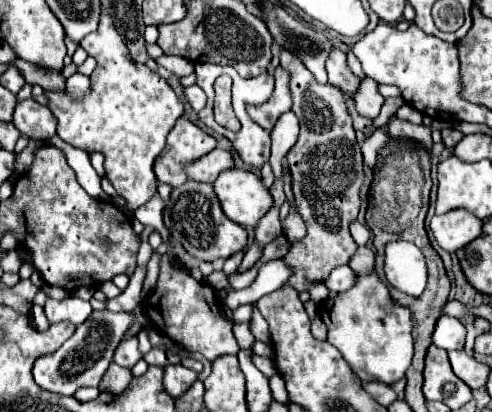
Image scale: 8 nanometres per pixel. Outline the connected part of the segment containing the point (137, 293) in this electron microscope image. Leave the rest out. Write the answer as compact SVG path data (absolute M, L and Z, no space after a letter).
M147 265L137 267L135 273L131 275L131 283L127 285L127 289L119 297L109 299L105 309L113 311L113 313L133 313L141 303L141 285L145 279L145 271L147 271Z

